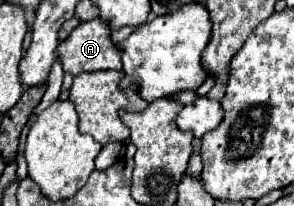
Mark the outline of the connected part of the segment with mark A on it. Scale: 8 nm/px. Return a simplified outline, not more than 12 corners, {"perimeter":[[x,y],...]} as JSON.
{"perimeter":[[81,23],[57,55],[71,75],[121,69],[109,23]]}

